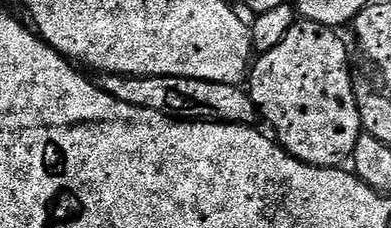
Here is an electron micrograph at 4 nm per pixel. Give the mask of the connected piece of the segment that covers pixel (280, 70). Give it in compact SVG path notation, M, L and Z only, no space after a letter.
M298 20L283 36L283 44L275 44L271 52L261 54L252 63L247 79L251 100L257 105L258 115L273 125L276 141L298 162L306 162L311 168L337 168L348 163L361 135L361 117L357 107L355 74L349 71L349 50L341 43L336 29L318 22Z

